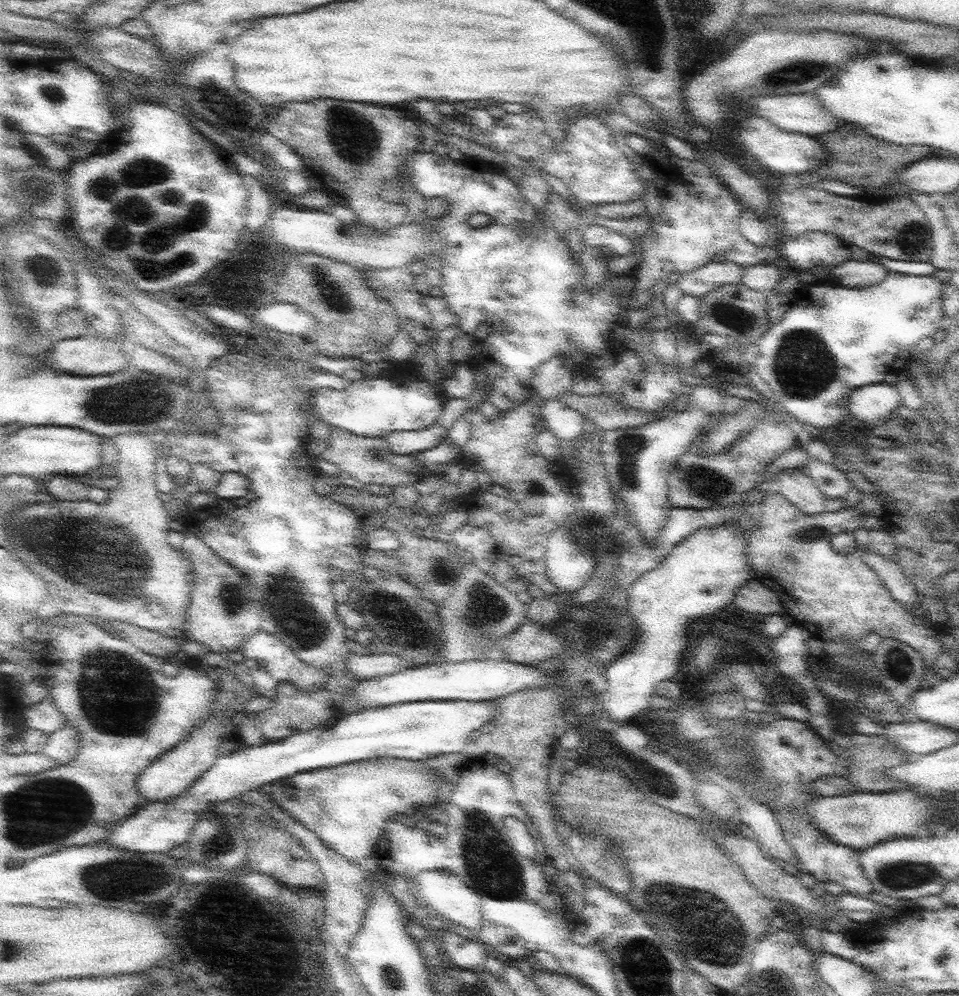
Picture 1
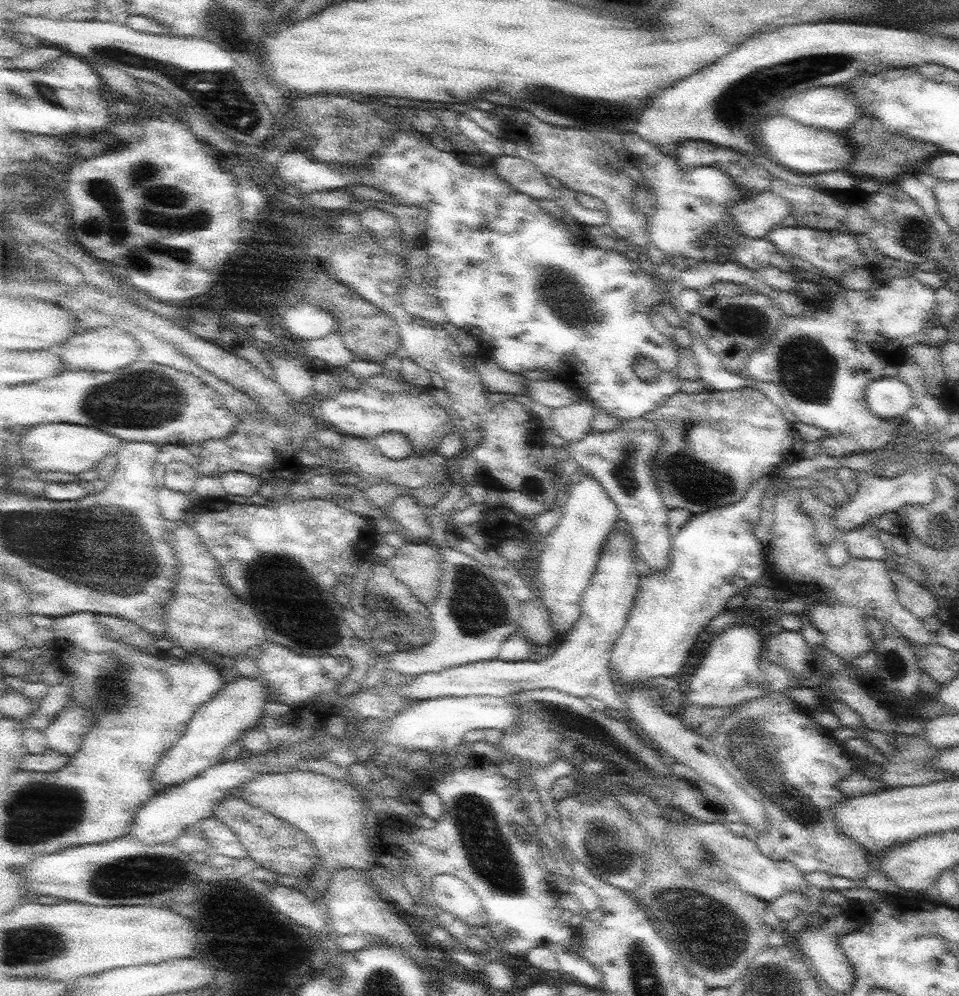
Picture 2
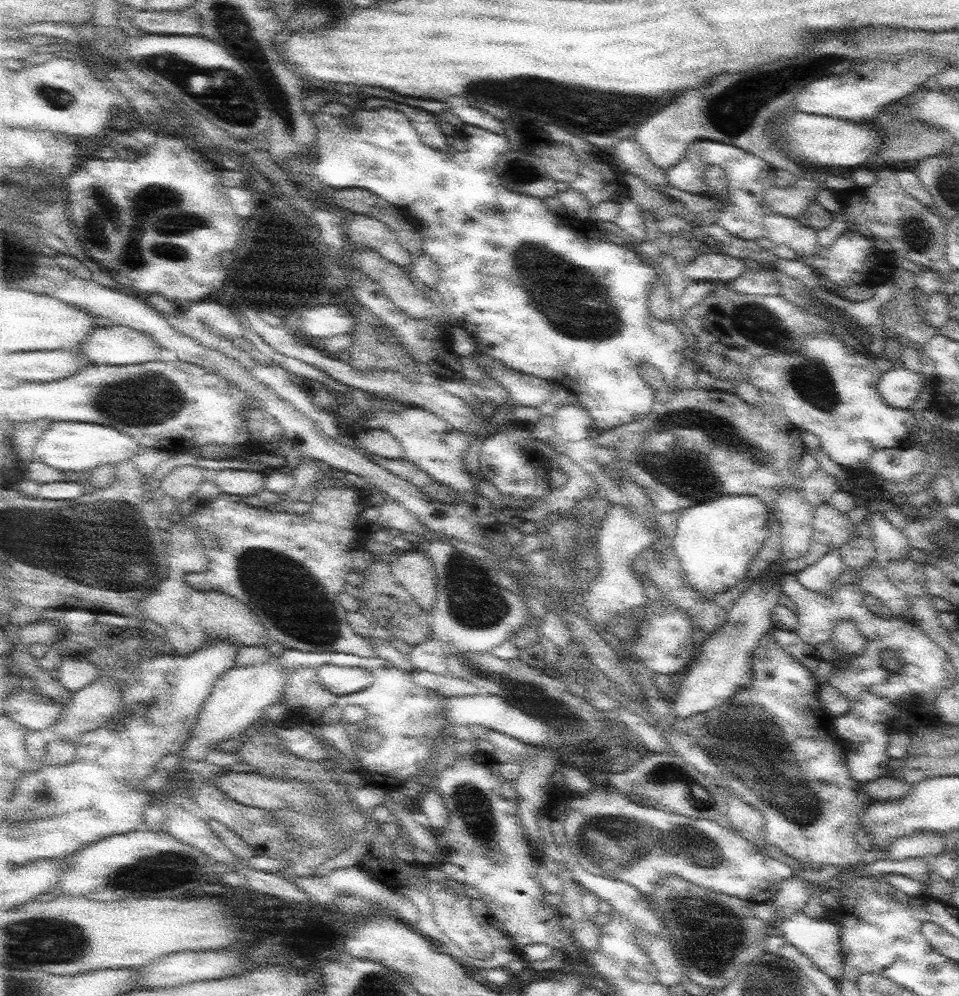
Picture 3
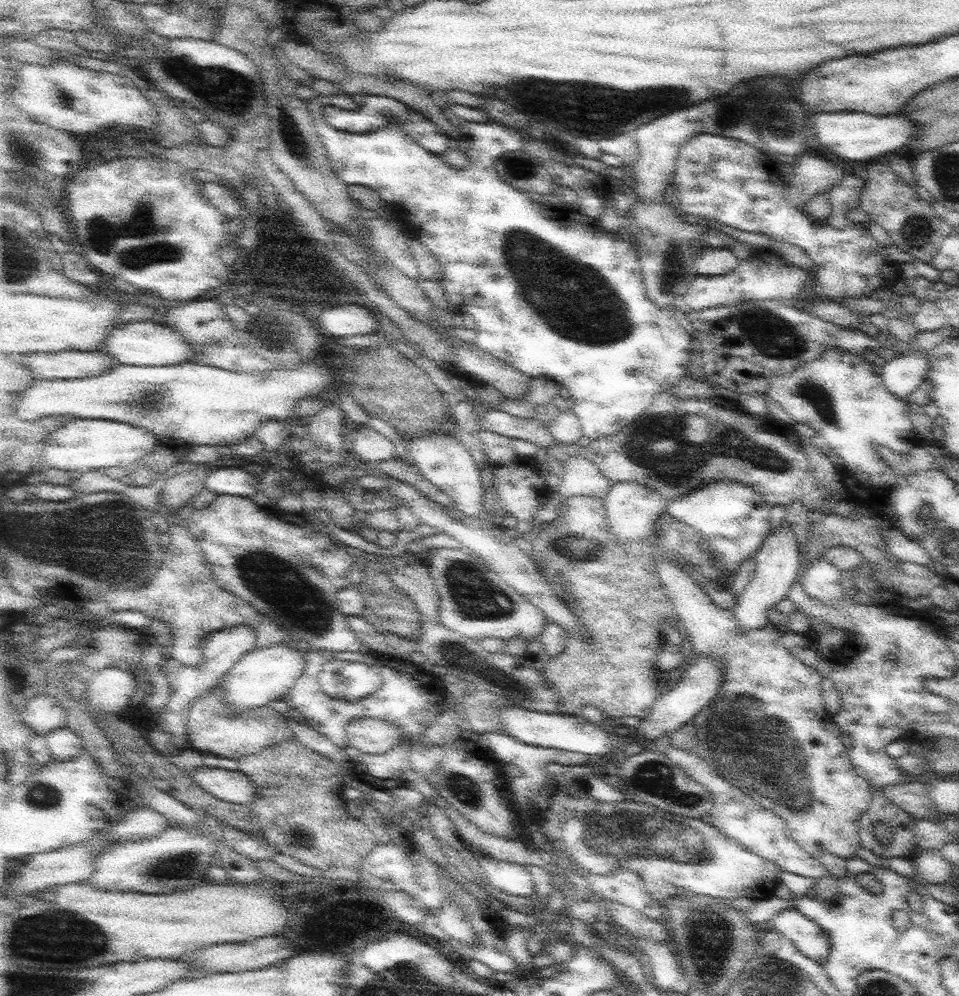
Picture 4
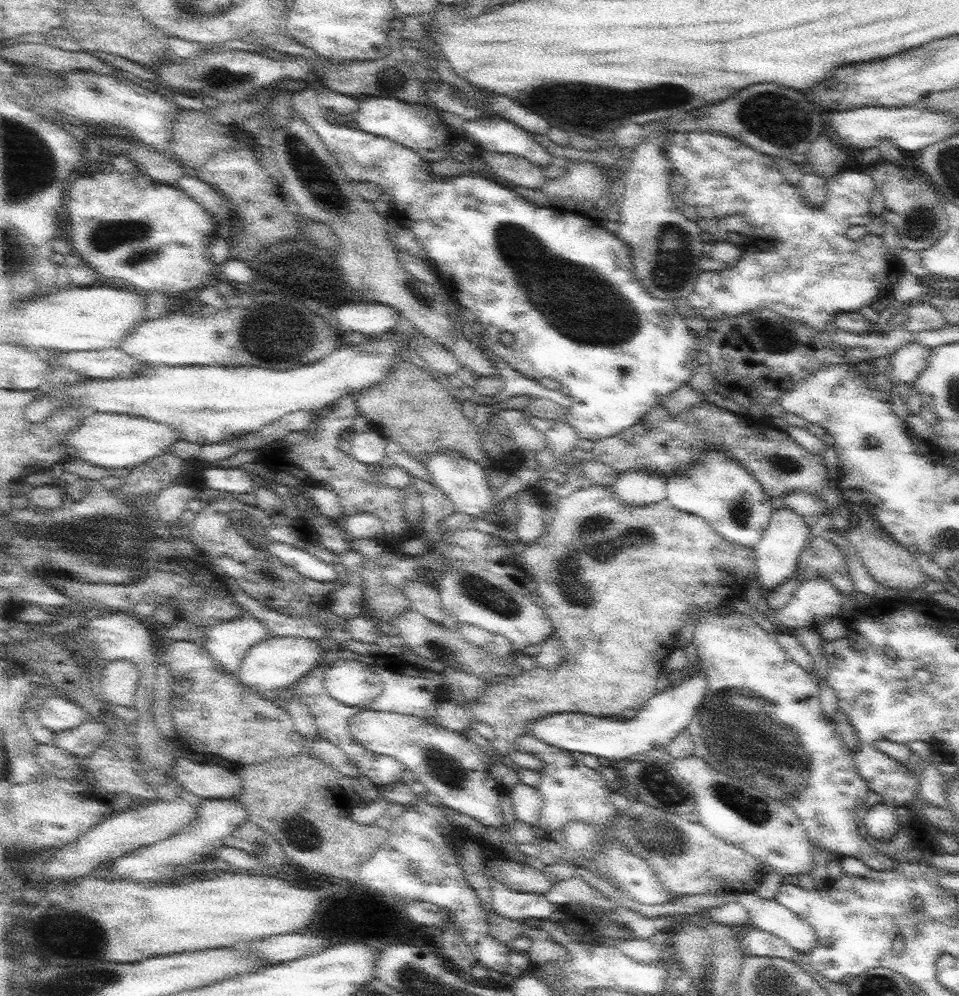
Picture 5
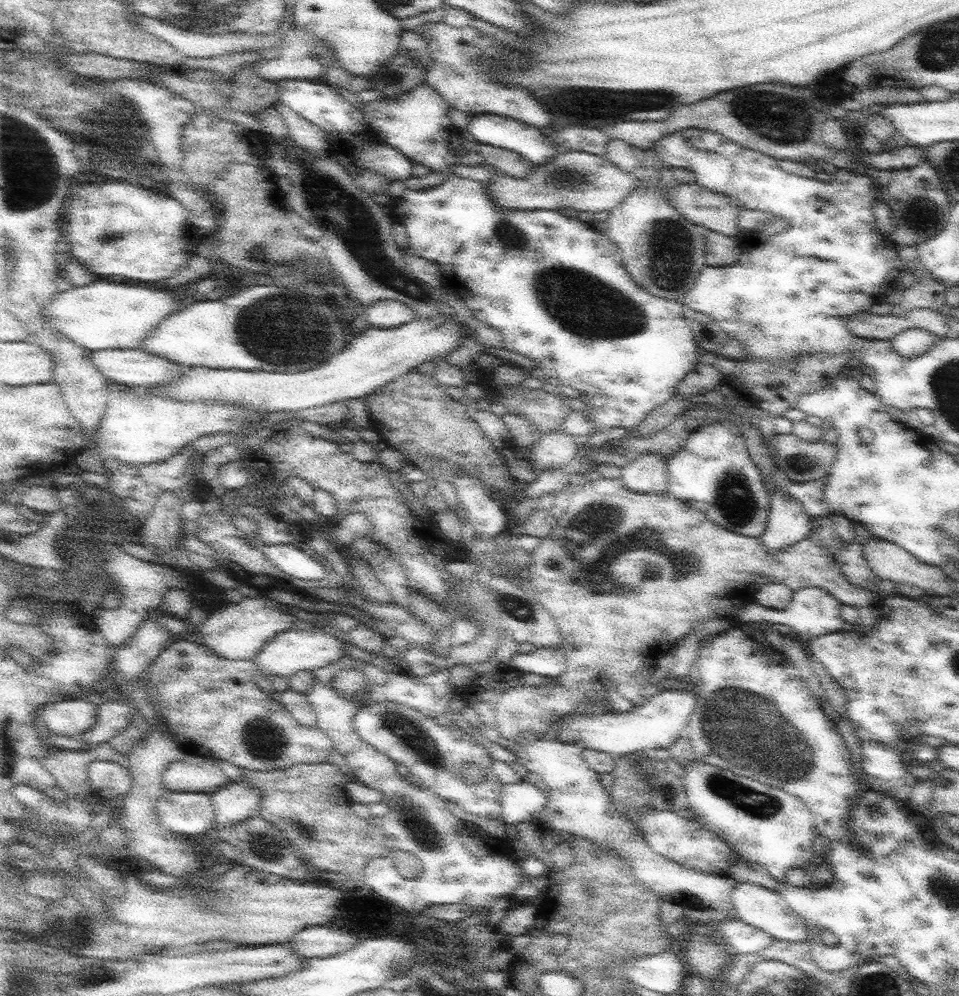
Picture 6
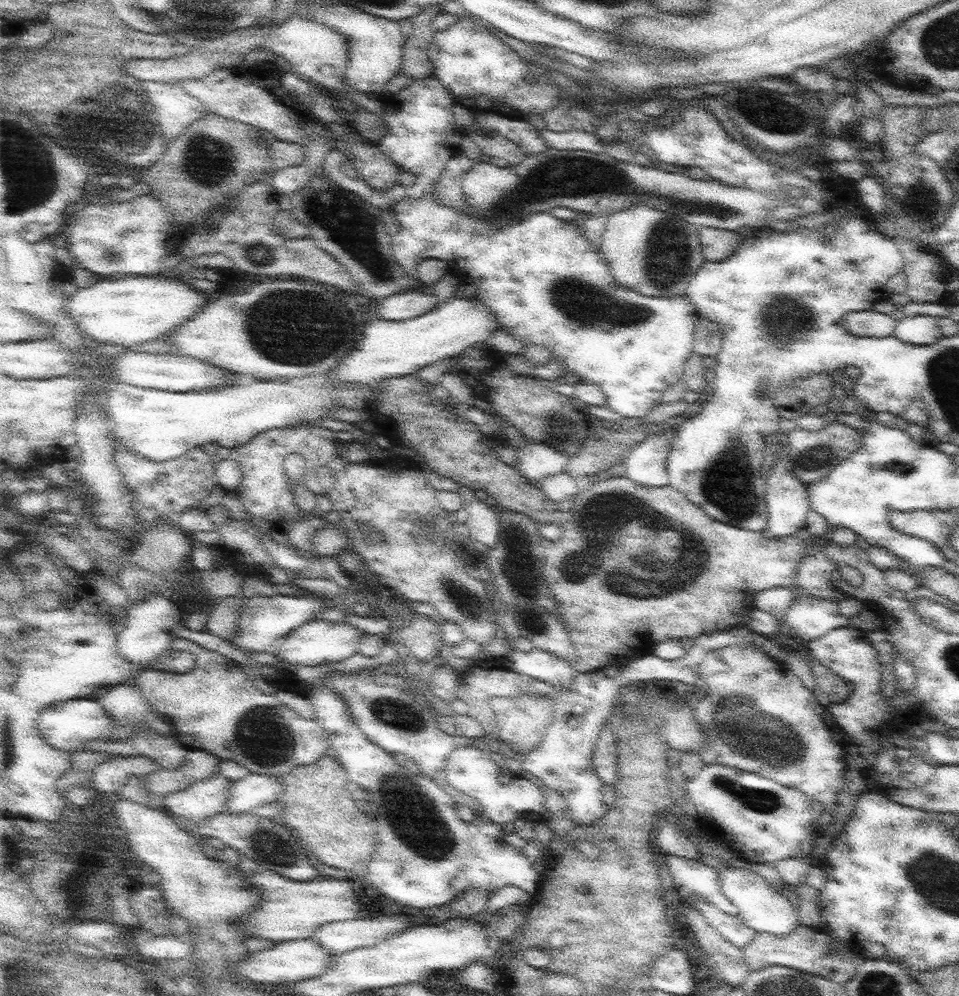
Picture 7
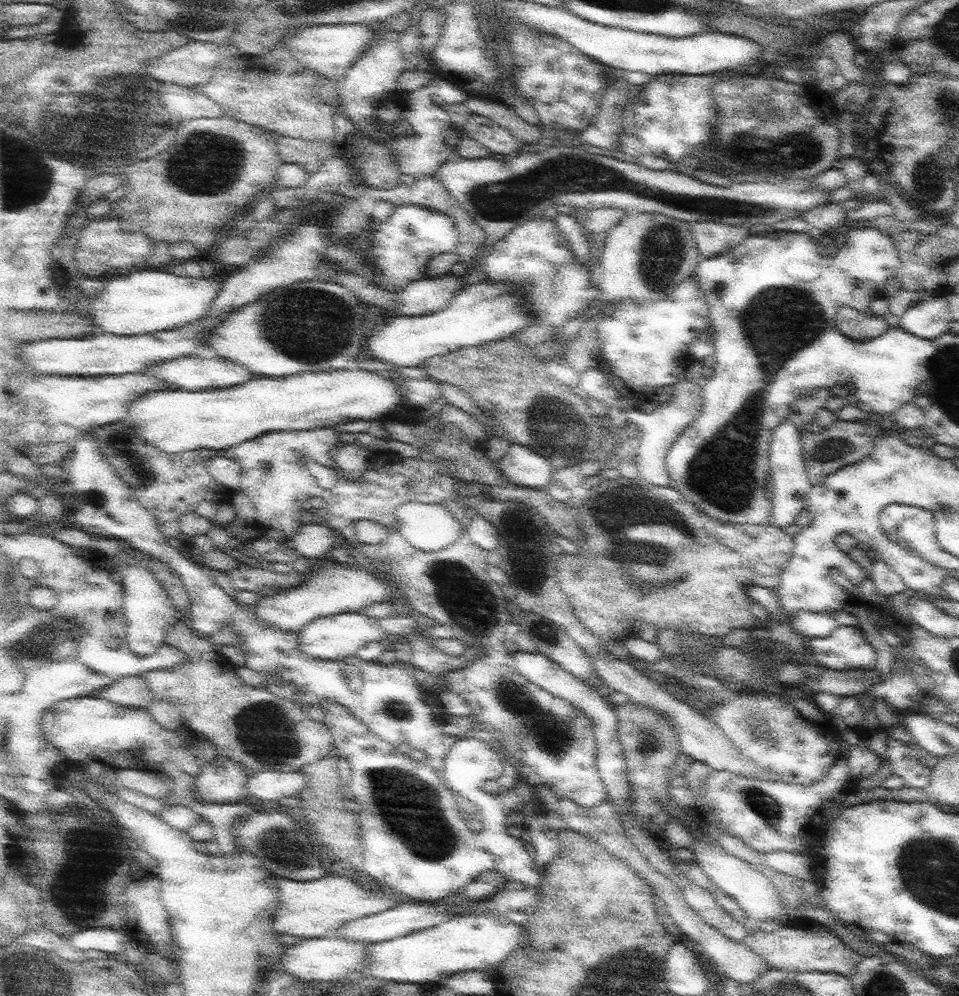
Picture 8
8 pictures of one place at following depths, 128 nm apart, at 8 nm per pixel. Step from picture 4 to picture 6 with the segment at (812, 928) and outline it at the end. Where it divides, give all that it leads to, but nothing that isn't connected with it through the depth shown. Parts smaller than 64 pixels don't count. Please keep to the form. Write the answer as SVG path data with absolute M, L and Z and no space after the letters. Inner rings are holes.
M737 882L732 893L732 905L741 922L756 926L757 929L764 930L778 940L803 941L810 934L807 922L792 910L778 891L758 886L758 884L750 884L750 882Z

